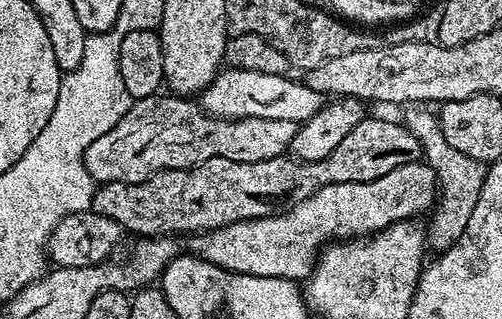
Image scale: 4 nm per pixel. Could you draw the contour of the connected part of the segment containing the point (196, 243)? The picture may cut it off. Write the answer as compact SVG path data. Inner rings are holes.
M415 161L402 167L394 167L390 175L366 183L334 183L314 191L306 199L289 204L285 213L273 212L266 217L255 217L249 221L235 221L221 229L210 229L207 233L193 233L187 238L187 252L194 257L214 263L229 273L249 273L263 277L285 277L300 283L311 278L314 266L322 250L329 243L341 239L363 239L374 233L382 233L389 225L411 222L419 213L427 214L438 201L438 182L435 170L427 163Z

